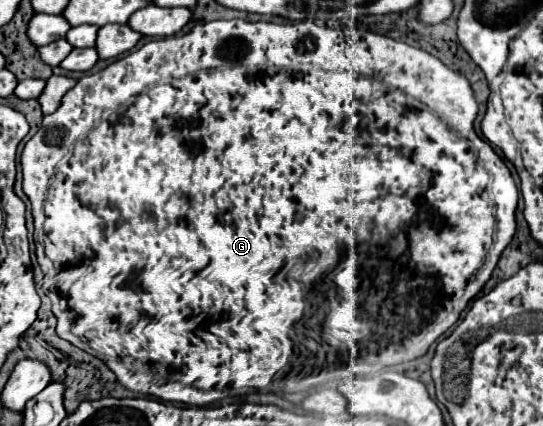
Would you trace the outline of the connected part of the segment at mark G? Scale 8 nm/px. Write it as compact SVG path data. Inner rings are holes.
M231 19L231 21L199 23L187 34L155 38L149 43L145 43L139 51L133 51L133 53L113 61L111 65L107 65L105 69L101 69L93 75L81 77L77 81L77 85L63 97L61 107L55 113L47 115L43 119L41 129L25 143L25 149L21 153L23 191L29 197L31 207L33 207L35 253L44 273L42 289L45 291L45 295L51 299L51 309L53 309L53 315L57 317L57 335L61 339L71 341L75 347L99 357L117 375L117 379L123 387L127 387L135 393L157 397L157 399L167 401L167 403L187 403L187 405L197 405L197 407L209 405L213 401L221 401L225 397L243 395L243 393L249 393L249 391L283 391L283 393L309 391L311 387L327 385L329 381L335 381L335 379L343 377L343 373L347 369L351 369L353 365L369 365L369 367L373 367L373 371L377 371L377 369L383 369L383 367L389 367L389 365L399 365L399 363L405 363L405 361L413 361L413 359L425 355L429 345L433 341L437 341L447 329L451 329L451 325L457 323L457 319L459 319L461 311L465 309L465 305L487 283L501 251L511 243L513 233L516 233L515 213L517 210L517 195L519 195L517 185L513 181L511 171L507 173L505 161L493 151L493 147L483 137L477 135L475 125L473 125L475 119L477 119L477 101L475 101L473 89L471 89L469 81L465 79L465 75L449 69L447 65L443 65L439 59L435 59L433 55L429 55L423 49L411 47L407 43L401 43L401 41L395 41L391 37L371 33L371 31L355 31L353 35L349 35L349 33L343 33L343 31L337 31L337 29L319 27L313 21L299 21L299 23L265 23L265 21L259 21L259 23L249 23L249 21L243 21L243 19ZM355 247L357 247L357 253L361 257L367 257L367 259L363 259L363 263L359 263L359 259L353 259L355 255L351 251L355 251ZM383 247L390 248L390 255L388 255L390 259L383 255ZM341 263L343 265L355 265L351 269L353 271L351 275L355 275L355 281L353 281L355 291L343 291L343 293L335 291L335 295L333 295L333 329L331 329L325 323L325 315L327 315L325 311L327 311L327 305L331 303L331 291L321 289L319 285L313 285L313 279L325 279L325 275L329 271L333 271L335 265L341 265Z

